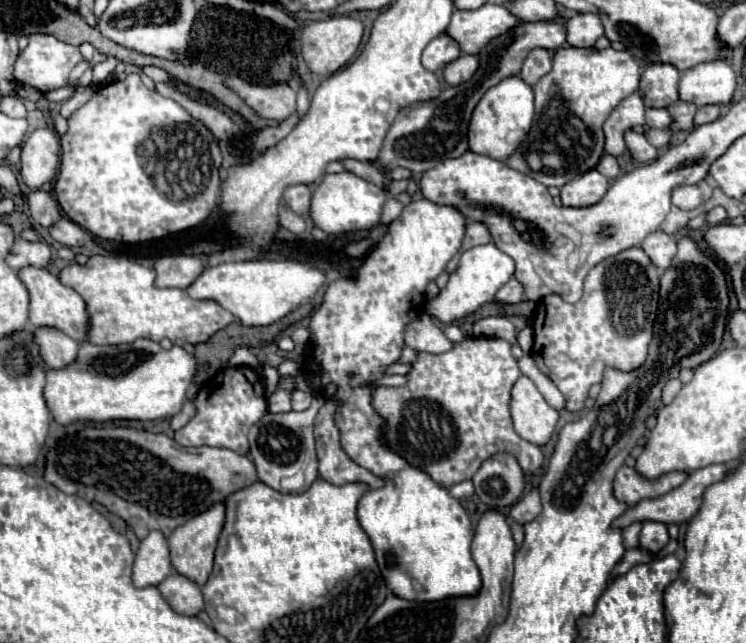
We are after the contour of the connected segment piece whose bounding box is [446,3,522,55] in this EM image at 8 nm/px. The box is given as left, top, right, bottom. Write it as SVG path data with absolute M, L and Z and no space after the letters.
M486 3L476 11L454 11L446 31L460 43L462 53L476 55L492 39L516 25L522 25L522 21L506 5Z

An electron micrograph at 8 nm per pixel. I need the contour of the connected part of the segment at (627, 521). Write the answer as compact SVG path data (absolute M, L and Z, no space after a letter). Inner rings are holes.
M708 465L708 467L704 467L704 469L692 471L692 473L688 475L688 479L686 479L680 487L672 489L670 493L666 493L662 499L652 499L652 501L646 499L646 501L640 501L638 505L630 507L624 515L620 515L620 517L612 523L612 527L614 527L614 529L624 529L624 527L632 525L632 523L636 523L636 521L658 521L658 523L664 523L664 525L670 525L670 523L686 523L686 521L692 519L692 515L698 511L698 507L700 507L700 503L702 503L702 493L704 493L704 489L706 489L708 485L716 483L716 481L722 481L724 475L728 473L728 469L730 469L728 465Z

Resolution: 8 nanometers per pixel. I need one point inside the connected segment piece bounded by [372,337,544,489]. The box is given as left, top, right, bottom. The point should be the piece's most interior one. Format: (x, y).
(454, 409)

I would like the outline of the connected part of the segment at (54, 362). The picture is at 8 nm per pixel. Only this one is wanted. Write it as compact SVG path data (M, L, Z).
M36 327L32 331L32 335L34 335L34 343L38 345L40 357L44 359L44 363L48 367L60 369L60 367L72 363L72 359L76 359L78 341L64 335L60 329L56 329L56 327Z

